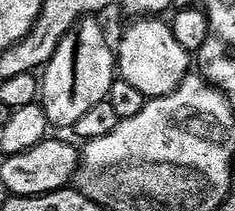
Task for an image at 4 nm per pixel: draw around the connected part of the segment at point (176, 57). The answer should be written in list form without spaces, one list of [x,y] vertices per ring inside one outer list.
[[[145,16],[133,20],[125,30],[121,43],[115,46],[115,61],[120,81],[131,84],[138,92],[143,92],[146,100],[165,97],[175,92],[183,80],[191,73],[191,55],[175,40],[175,32],[168,21],[157,16]]]

